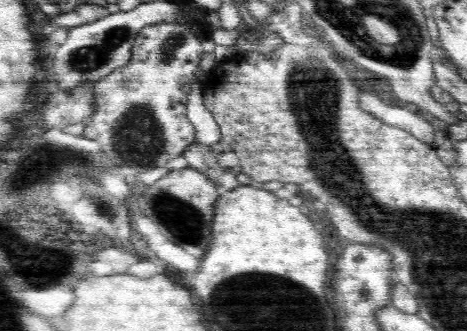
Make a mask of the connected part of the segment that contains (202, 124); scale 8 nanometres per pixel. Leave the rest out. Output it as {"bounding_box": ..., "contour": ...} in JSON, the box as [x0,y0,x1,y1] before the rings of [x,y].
{"bounding_box":[186,82,222,147],"contour":[[[194,82],[186,101],[186,115],[196,130],[196,139],[194,139],[194,142],[212,147],[218,143],[222,134],[220,133],[216,119],[206,109],[203,94],[204,88],[202,88],[200,82]]]}

